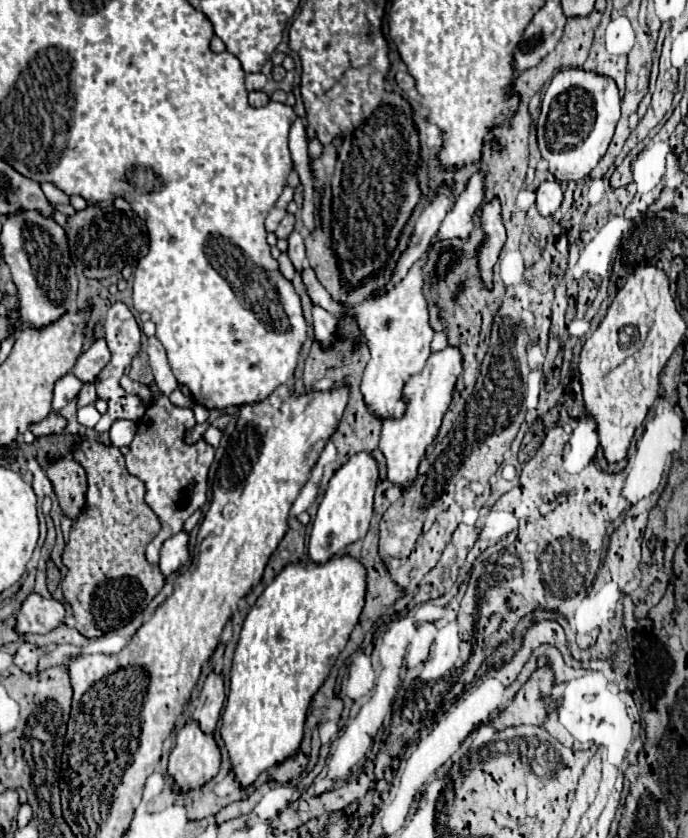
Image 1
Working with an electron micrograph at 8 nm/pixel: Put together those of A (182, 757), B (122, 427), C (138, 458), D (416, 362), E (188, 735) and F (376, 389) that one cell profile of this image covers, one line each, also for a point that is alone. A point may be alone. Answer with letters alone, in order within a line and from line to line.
A E
B
C
D F

